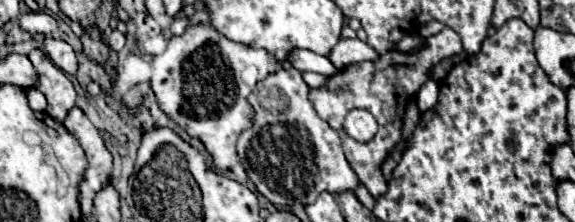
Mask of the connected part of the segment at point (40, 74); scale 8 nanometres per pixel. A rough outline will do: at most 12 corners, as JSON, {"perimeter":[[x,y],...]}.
{"perimeter":[[44,48],[28,58],[46,112],[64,122],[76,102],[72,82],[50,62]]}

